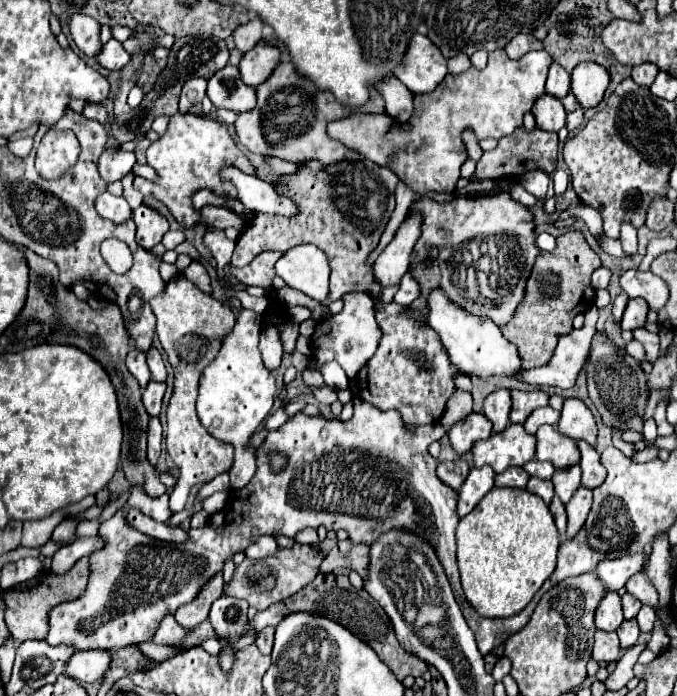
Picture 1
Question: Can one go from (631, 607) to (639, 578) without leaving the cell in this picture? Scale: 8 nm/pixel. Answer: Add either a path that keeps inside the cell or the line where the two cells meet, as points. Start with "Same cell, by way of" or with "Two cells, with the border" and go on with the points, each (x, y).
Two cells, with the border (628, 592), (634, 595), (634, 597), (637, 597), (643, 604)

